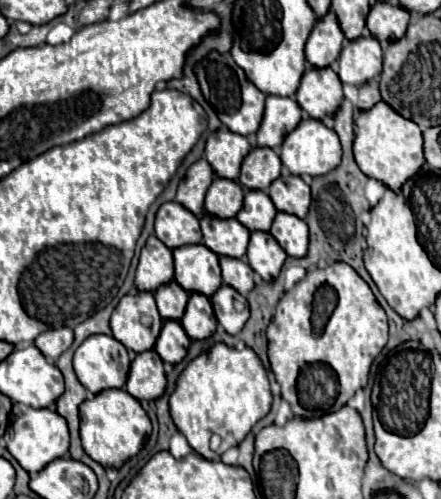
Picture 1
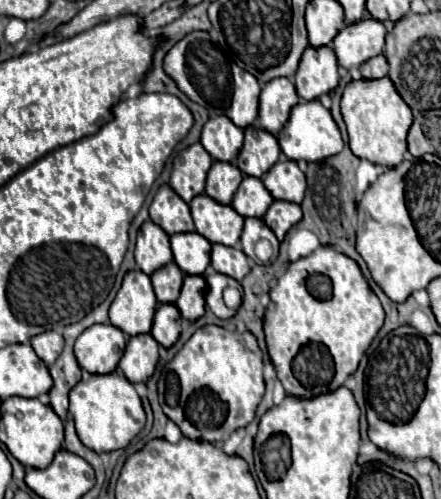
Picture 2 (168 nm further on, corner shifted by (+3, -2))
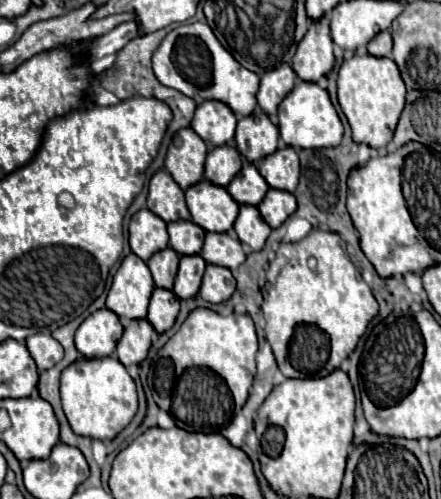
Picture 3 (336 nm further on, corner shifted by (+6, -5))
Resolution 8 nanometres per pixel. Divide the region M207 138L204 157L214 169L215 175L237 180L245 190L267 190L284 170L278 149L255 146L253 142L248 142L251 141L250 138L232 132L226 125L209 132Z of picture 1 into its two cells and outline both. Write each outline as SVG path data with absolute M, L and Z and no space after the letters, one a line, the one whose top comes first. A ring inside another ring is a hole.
M222 125L218 130L209 132L205 146L205 160L214 169L215 175L237 180L244 157L254 147L250 138L236 134Z
M255 146L244 157L237 182L245 190L267 190L284 170L278 149Z

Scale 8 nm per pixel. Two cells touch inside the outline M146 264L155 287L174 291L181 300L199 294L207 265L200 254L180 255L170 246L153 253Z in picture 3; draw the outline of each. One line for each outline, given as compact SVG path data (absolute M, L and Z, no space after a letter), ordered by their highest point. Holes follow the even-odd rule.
M166 246L165 249L156 251L150 259L146 260L146 264L148 264L152 273L155 287L172 289L178 273L180 256L172 247Z
M200 254L181 255L171 291L174 291L181 300L195 297L199 294L206 265L205 259Z

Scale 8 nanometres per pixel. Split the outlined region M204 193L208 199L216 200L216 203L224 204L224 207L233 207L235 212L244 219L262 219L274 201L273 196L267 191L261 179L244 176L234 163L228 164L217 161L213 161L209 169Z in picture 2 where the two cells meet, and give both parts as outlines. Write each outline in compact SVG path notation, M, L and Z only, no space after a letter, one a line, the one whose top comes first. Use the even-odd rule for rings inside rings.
M213 161L207 174L204 193L208 199L216 200L216 203L224 204L224 207L230 207L243 178L244 174L234 163Z
M244 176L230 207L244 219L262 219L273 201L261 179Z

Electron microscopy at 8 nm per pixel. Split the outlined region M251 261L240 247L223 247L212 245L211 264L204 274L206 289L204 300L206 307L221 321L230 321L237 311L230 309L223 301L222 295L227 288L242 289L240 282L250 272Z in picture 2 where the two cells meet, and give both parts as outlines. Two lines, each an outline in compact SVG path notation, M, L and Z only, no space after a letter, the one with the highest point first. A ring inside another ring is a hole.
M223 244L212 245L210 268L241 282L250 272L251 261L240 247L223 247Z
M212 268L206 271L204 277L206 282L204 300L207 309L211 310L215 317L220 318L221 321L230 321L237 314L237 311L226 306L222 298L223 292L230 287L241 290L242 286L236 280L219 274L219 272L214 271Z

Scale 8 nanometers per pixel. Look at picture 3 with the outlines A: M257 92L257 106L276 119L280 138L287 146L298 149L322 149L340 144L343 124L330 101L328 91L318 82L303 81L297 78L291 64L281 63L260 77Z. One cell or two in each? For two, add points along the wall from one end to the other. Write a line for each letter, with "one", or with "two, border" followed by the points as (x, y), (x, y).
A: two, border (298, 79), (277, 106), (275, 118)

